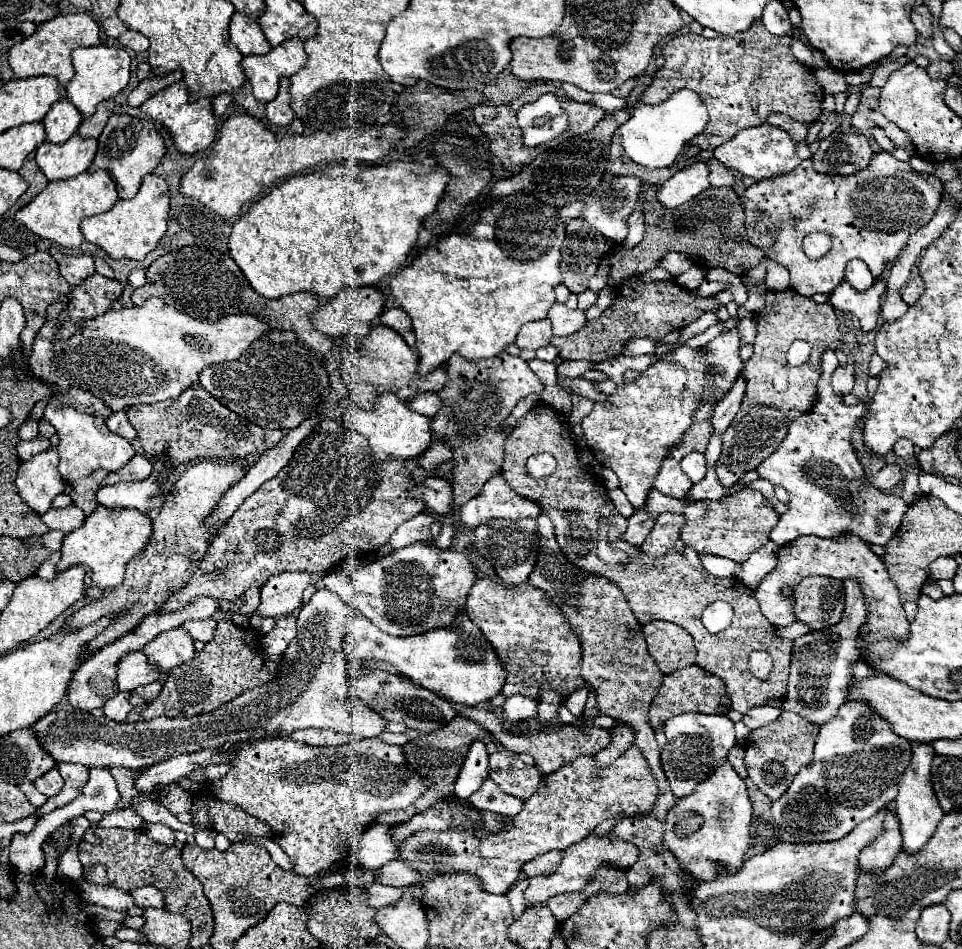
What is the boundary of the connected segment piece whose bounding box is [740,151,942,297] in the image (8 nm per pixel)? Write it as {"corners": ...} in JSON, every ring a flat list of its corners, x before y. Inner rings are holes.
{"corners":[[882,151,872,157,872,163,864,171,858,171,850,177,818,173,812,169,812,159,806,159,804,163,800,163,800,167,796,167,796,171,792,171,792,175,784,175,784,179,774,179,772,183,754,183,744,191,740,201,746,213,746,241,754,247,760,247,768,259,784,265,790,271,790,285,794,287,794,291,804,297,812,297,814,293,830,295,842,283,844,269,850,259,862,259,872,271,872,275,880,277,888,263,892,263,906,247,908,237,932,219,938,209,940,197,942,183,936,175,918,173,910,167,910,163,898,161,890,153],[760,213,766,213,770,217,766,235,760,235,756,231,756,221],[814,231,824,231,832,237,832,249,818,261,808,259,802,251,802,239]]}

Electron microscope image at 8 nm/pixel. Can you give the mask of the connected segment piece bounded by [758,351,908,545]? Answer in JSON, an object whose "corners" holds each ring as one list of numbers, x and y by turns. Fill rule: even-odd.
{"corners":[[822,353,822,375,818,381,820,401,788,425,784,441,758,467,762,479,768,479,772,485,782,485,790,495,788,513,780,517,770,533,770,539,778,545,786,545,800,535,832,537,836,531,852,531,866,543,884,545,894,537,908,511,908,505,898,495,884,495,860,483,864,469,850,439,866,407,862,403,844,405,842,399,838,399,830,385,836,367,836,353]]}

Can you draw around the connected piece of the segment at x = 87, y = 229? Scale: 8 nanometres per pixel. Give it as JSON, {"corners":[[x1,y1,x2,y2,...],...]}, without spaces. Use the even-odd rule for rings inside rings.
{"corners":[[150,173,144,177,138,193,132,199,120,199,110,211,86,217,82,221,82,233,86,241,102,247,112,259,134,259,142,261,152,249,156,249,158,241,166,235,168,229,168,183]]}

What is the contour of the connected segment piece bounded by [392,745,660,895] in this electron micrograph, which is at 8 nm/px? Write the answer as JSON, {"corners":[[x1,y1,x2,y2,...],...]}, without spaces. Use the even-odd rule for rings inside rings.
{"corners":[[632,745,608,767,596,767,594,757,578,757,564,763,558,771,542,775,540,787,524,803,508,831,496,835,478,831,478,819,474,819,476,811,472,811,468,829,454,831,450,827,450,807,454,807,454,797,448,797,408,823,396,825,392,837,396,839,396,847,400,847,404,863,412,863,418,871,468,871,480,877,482,887,488,893,506,895,526,861,552,849,564,851,610,817,618,817,620,813,626,813,628,817,650,811,656,795,660,795,656,781,640,755,640,749]]}

